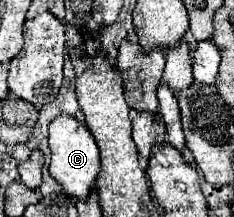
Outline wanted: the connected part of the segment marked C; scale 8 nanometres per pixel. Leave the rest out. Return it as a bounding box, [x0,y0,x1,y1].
[49,116,99,200]

